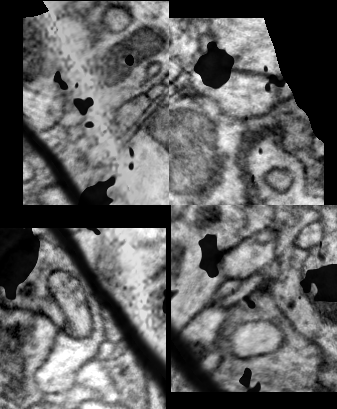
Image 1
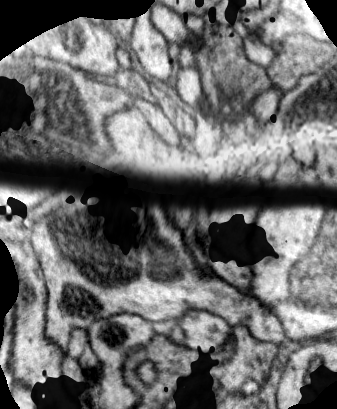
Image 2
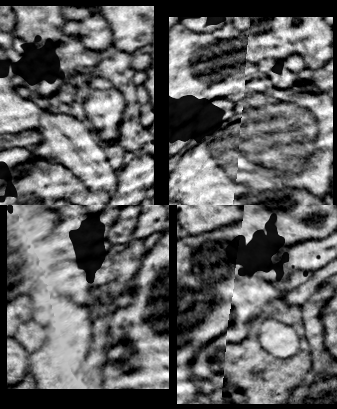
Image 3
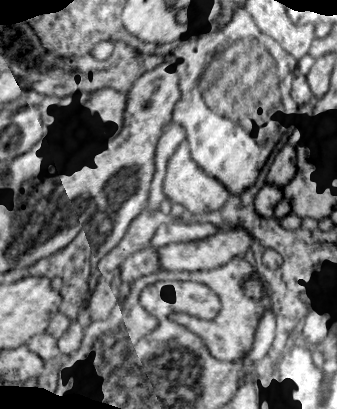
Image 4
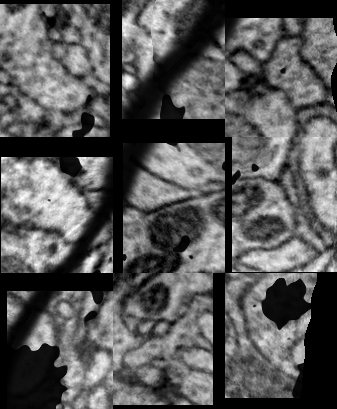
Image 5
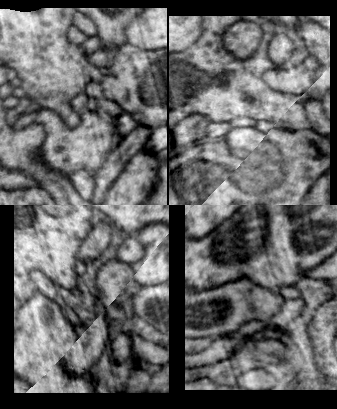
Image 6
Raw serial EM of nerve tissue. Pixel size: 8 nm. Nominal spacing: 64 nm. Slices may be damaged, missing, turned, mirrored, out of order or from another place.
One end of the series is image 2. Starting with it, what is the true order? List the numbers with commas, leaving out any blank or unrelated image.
2, 4, 1, 3, 5, 6

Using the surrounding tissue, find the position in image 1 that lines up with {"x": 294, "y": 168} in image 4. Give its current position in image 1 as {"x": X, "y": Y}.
{"x": 124, "y": 110}

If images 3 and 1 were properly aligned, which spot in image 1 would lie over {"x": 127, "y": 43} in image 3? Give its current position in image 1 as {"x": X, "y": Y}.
{"x": 42, "y": 114}

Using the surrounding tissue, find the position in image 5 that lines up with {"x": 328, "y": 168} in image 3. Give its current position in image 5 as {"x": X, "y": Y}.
{"x": 286, "y": 162}

